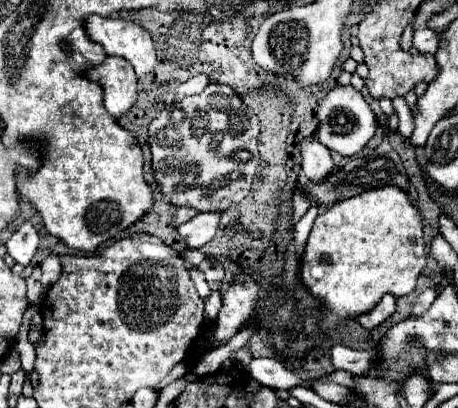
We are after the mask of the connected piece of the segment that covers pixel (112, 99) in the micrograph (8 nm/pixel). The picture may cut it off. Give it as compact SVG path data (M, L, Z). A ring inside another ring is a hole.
M106 57L102 63L90 67L86 77L88 73L90 79L98 81L102 87L104 105L112 117L120 117L130 111L138 97L136 73L130 63L126 63L122 57Z

